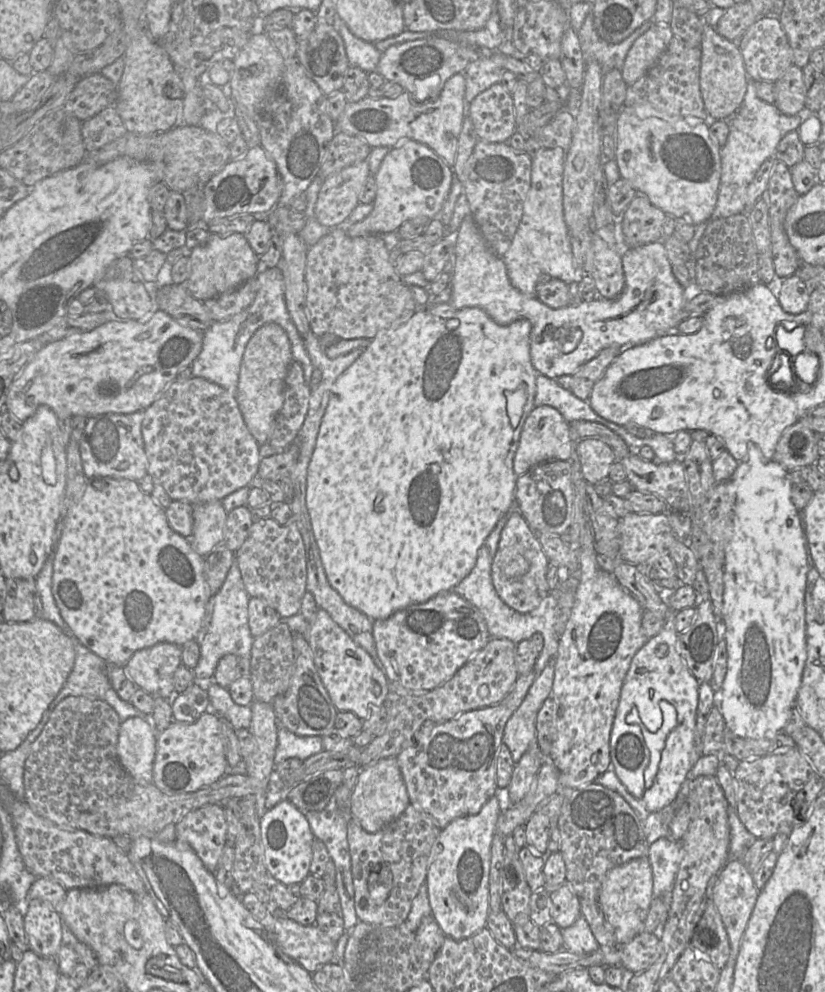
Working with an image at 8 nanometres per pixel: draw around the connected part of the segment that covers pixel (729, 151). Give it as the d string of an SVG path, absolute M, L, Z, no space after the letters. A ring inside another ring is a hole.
M749 78L747 83L747 91L739 109L730 117L720 119L728 122L730 127L730 133L727 142L720 149L722 172L718 190L717 203L711 218L695 226L695 234L693 238L688 242L688 245L690 246L690 249L693 253L695 252L698 243L710 221L715 220L717 218L729 217L732 215L740 214L745 211L747 188L753 180L756 172L766 160L768 160L771 157L774 157L777 145L780 142L780 140L788 132L798 130L801 124L803 123L799 114L792 116L785 115L781 113L774 104L770 104L761 100L757 96L755 84L756 81Z

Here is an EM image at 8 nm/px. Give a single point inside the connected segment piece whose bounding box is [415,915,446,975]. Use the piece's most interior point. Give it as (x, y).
(429, 937)

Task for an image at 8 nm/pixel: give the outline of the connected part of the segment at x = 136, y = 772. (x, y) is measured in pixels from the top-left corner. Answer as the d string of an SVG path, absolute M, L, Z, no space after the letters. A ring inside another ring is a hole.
M130 717L120 724L117 755L124 769L140 784L154 784L157 734L148 718Z

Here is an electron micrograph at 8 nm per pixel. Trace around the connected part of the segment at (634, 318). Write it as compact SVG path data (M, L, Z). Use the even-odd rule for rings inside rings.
M471 213L462 220L457 231L454 248L454 267L451 273L452 293L449 304L456 308L477 307L494 322L507 325L520 319L531 323L531 362L538 374L555 379L573 374L581 365L595 357L603 349L612 346L632 346L648 342L677 329L679 313L686 301L686 290L672 273L663 241L630 247L621 256L625 276L623 292L613 300L596 297L592 301L561 308L552 308L537 297L529 297L517 290L510 282L502 257L496 255L480 233Z

